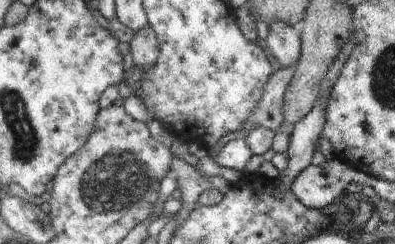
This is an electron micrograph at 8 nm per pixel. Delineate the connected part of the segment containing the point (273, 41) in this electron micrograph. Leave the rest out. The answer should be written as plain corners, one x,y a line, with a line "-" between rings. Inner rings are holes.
274,20
268,26
269,34
263,44
270,48
281,67
296,65
301,54
301,33
282,20

